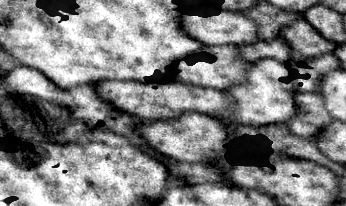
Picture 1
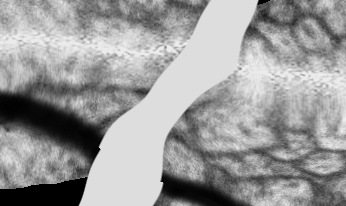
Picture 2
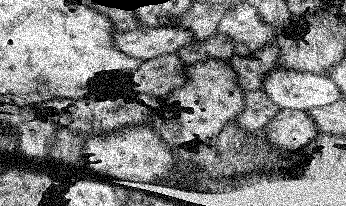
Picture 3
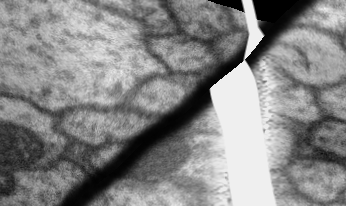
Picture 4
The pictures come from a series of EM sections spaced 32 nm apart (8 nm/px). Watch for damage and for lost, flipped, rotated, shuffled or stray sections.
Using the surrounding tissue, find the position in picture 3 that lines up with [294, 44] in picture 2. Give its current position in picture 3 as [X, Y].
[286, 10]

